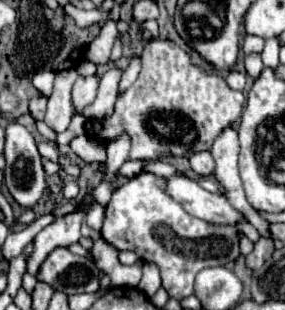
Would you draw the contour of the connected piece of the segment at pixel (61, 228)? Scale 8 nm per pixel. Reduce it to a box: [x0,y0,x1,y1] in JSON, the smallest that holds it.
[26,205,86,275]

